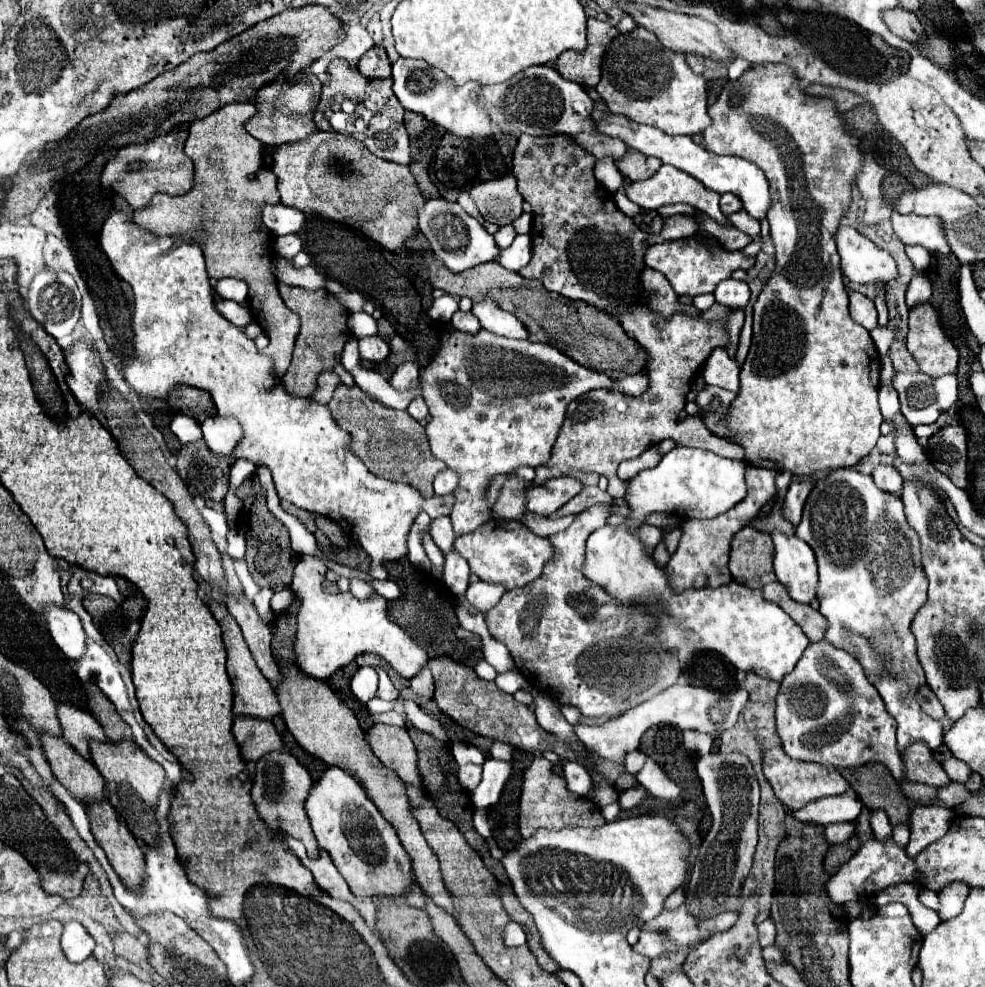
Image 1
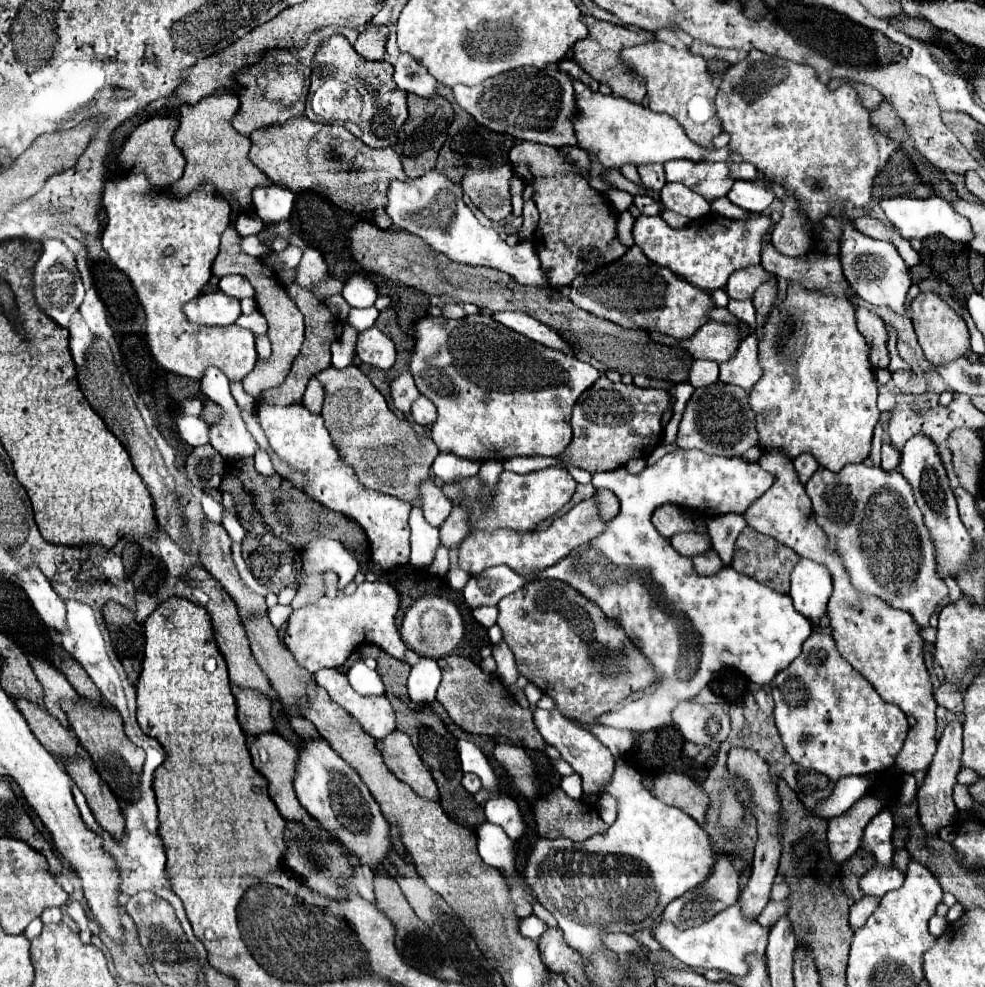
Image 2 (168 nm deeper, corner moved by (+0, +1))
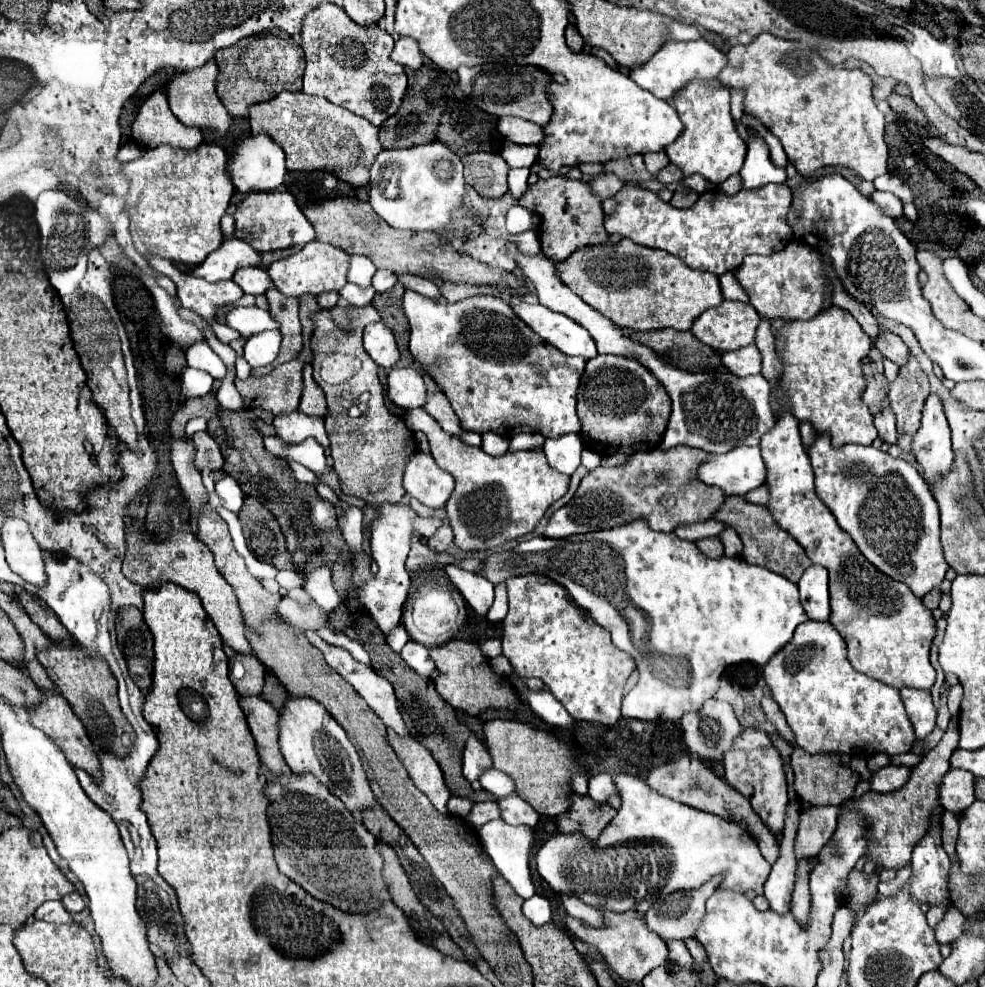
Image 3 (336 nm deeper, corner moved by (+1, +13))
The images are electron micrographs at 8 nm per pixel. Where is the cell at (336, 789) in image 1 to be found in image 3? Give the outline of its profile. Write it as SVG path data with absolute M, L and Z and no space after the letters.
M295 696L287 700L279 720L279 746L293 774L313 774L333 796L337 796L347 806L353 816L361 816L363 810L369 810L377 804L355 746L347 738L345 730L319 702Z

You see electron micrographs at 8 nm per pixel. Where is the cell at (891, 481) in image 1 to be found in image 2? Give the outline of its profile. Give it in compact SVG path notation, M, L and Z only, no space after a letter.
M882 444L882 470L892 472L900 464L900 452L892 444Z

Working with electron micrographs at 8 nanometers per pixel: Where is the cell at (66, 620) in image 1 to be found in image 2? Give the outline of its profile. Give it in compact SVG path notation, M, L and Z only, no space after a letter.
M38 566L22 568L18 578L40 618L54 630L64 630L64 622L66 622L64 600L54 592L54 588L50 586L48 578L40 572L40 568Z

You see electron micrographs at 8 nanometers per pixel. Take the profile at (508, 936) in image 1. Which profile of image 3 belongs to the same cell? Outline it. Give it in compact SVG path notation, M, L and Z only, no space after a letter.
M535 894L533 898L525 900L523 904L523 914L535 924L535 926L543 926L551 920L551 904L547 898Z

